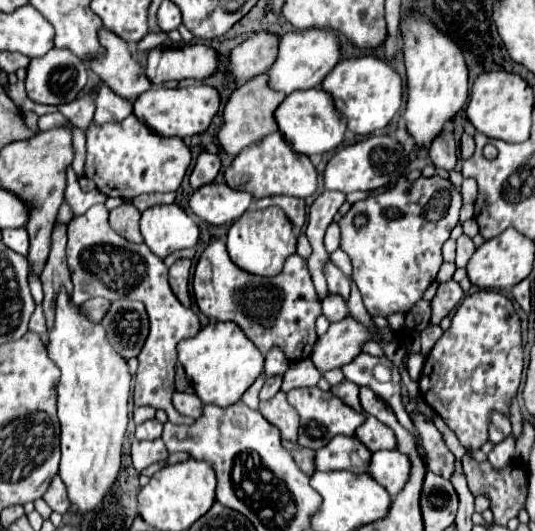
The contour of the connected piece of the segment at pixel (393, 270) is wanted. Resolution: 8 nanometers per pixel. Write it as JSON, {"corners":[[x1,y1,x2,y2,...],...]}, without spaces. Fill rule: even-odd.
{"corners":[[420,176,414,182,408,182,406,178,400,178,396,186,384,194,370,196,362,202,356,202,346,216,342,216,340,230,342,230,342,240,340,248,350,256,352,260,352,280,356,282,358,290,362,292,364,306,370,316,384,316,388,318,394,312,408,314,412,306,424,296,426,288,436,280,436,274,442,264,442,244,450,238,452,228,458,224,458,212,462,206,460,194,454,190,454,186,442,178,442,176,432,176,424,178],[358,214,366,216,366,224,356,226,354,218]]}

